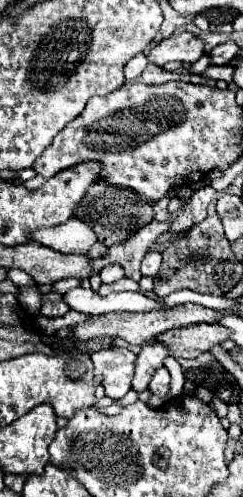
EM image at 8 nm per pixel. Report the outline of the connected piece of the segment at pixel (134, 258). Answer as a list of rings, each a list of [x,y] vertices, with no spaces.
[[[153,221],[151,225],[145,225],[143,229],[133,233],[127,241],[123,241],[123,245],[111,245],[103,257],[91,259],[91,267],[99,273],[103,267],[119,263],[125,269],[125,276],[138,283],[142,277],[139,265],[163,233],[169,233],[169,225]]]

